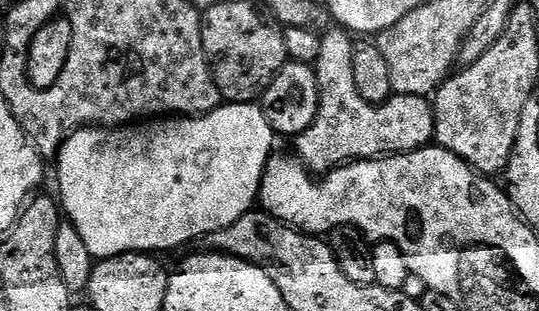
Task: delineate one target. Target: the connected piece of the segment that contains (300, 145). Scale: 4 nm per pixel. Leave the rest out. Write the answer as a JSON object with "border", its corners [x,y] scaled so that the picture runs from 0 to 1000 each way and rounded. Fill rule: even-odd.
{"border":[[[623,100],[596,116],[596,158],[584,209],[592,264],[592,367],[584,367],[584,392],[570,405],[566,428],[549,441],[547,489],[558,524],[583,559],[601,559],[659,514],[698,514],[798,473],[807,450],[801,331],[785,309],[731,305],[711,334],[683,334],[666,302],[666,289],[659,289],[659,235],[651,228],[651,199],[644,186],[644,161],[657,151],[657,119],[646,100]]]}

